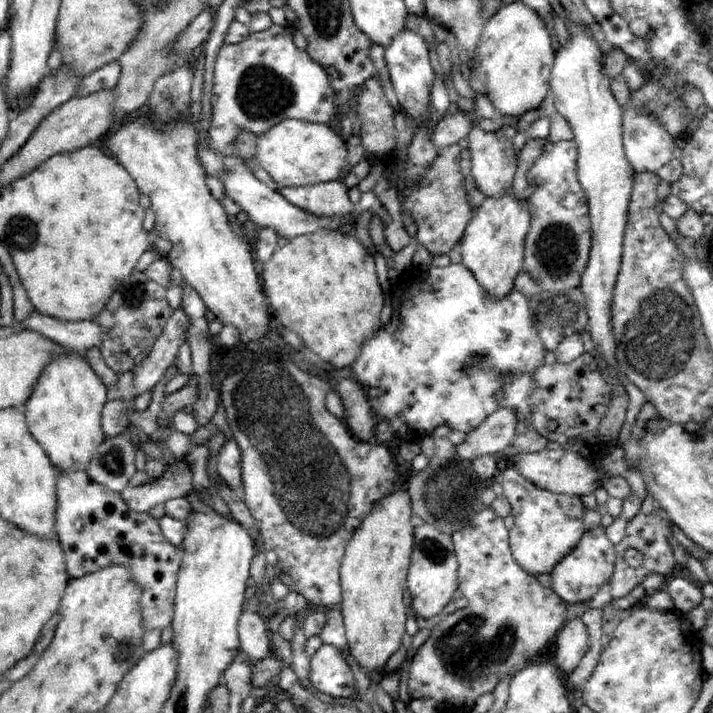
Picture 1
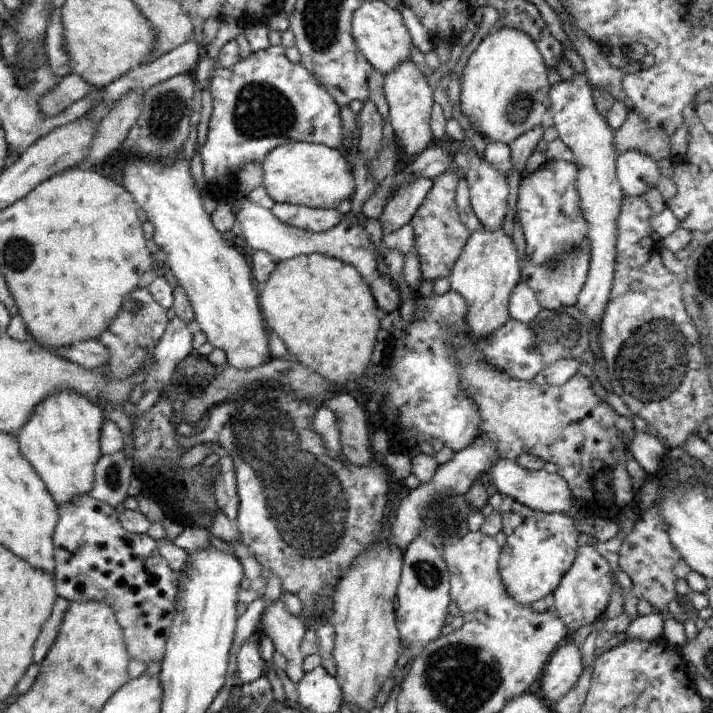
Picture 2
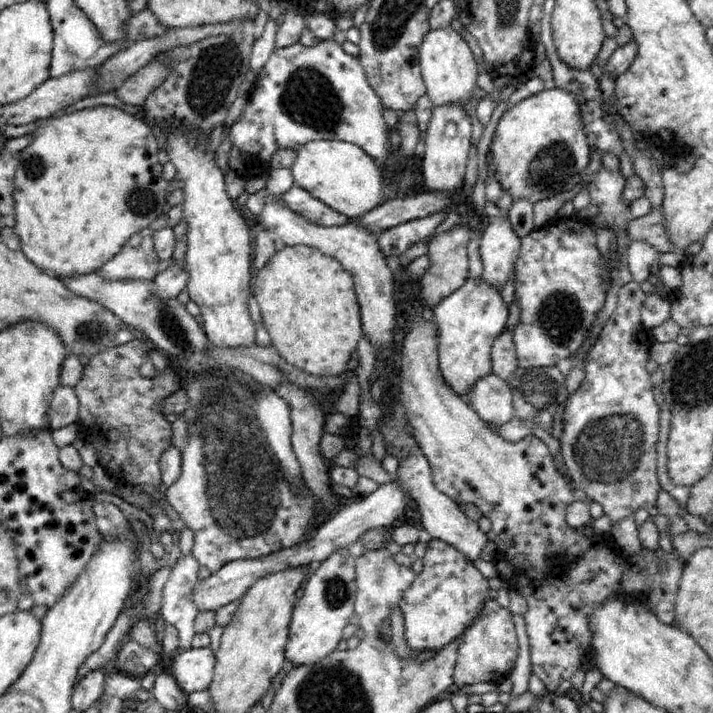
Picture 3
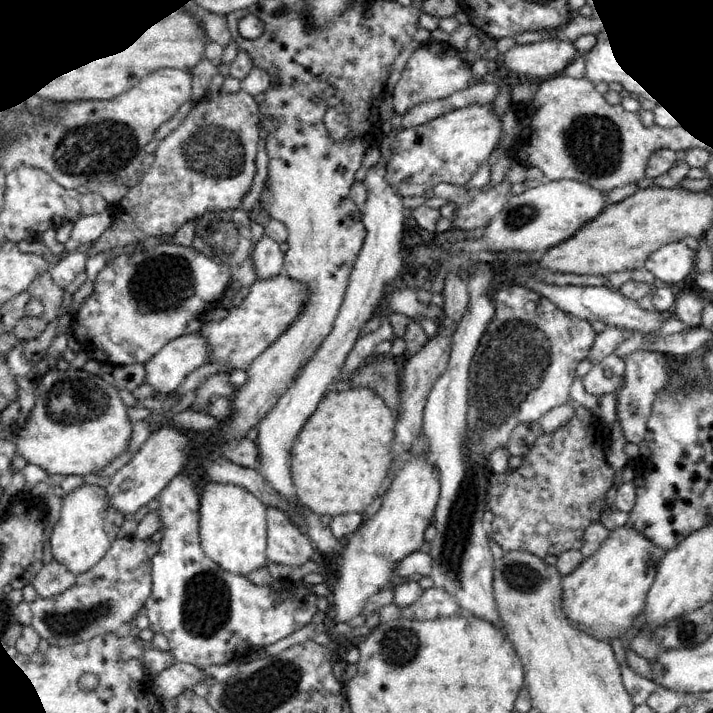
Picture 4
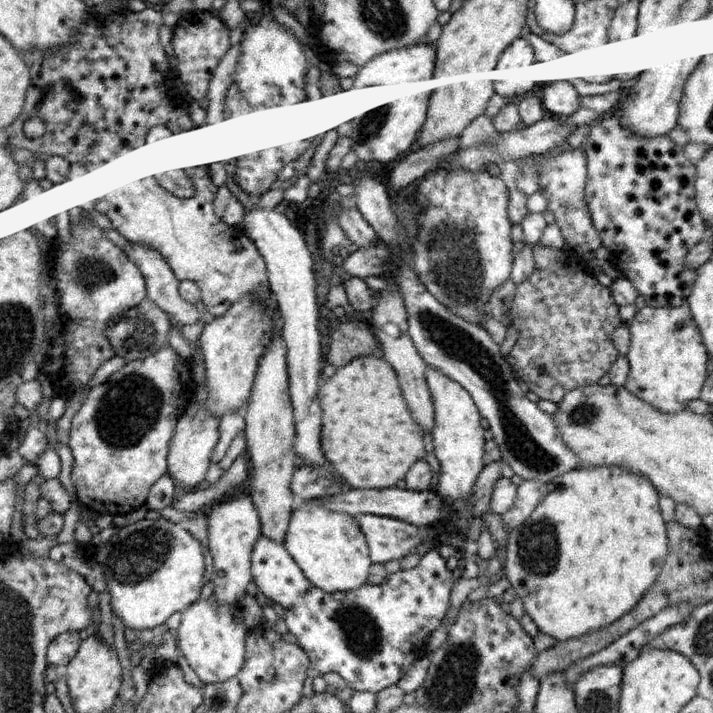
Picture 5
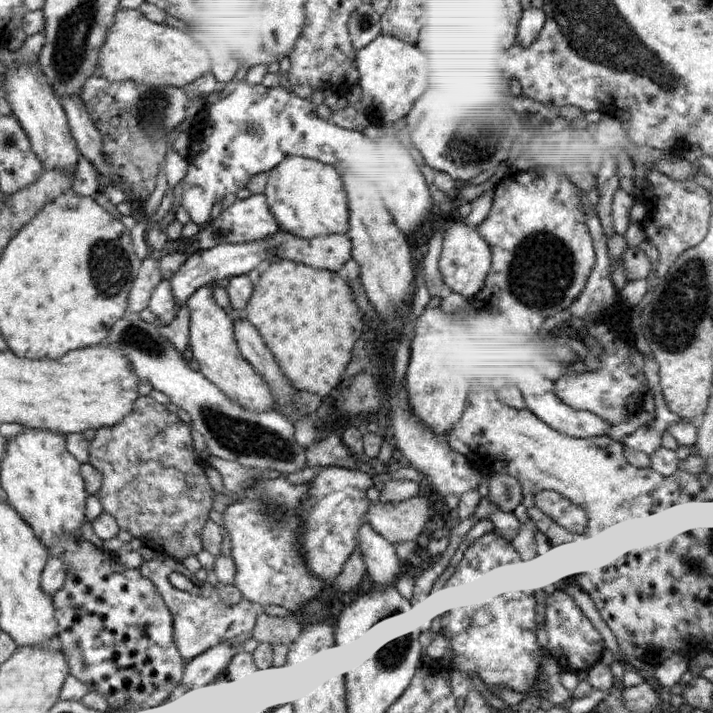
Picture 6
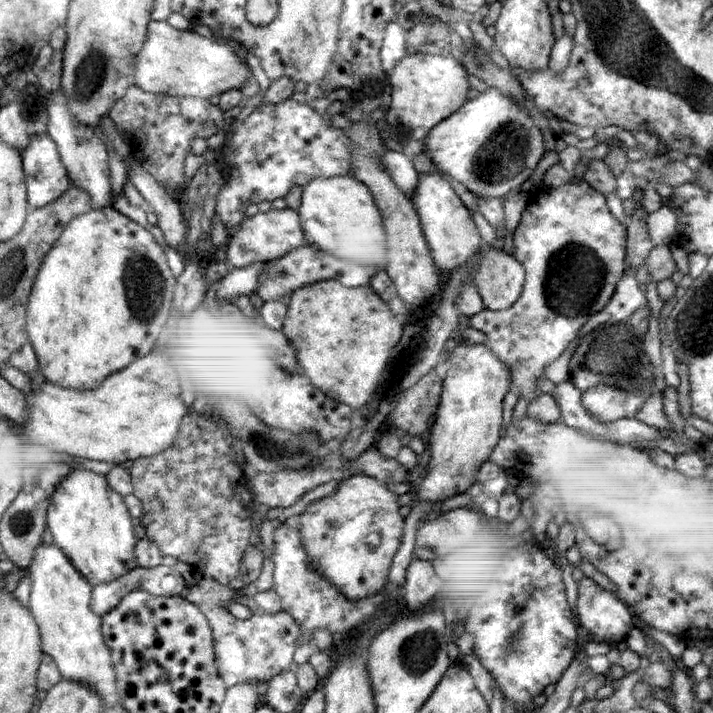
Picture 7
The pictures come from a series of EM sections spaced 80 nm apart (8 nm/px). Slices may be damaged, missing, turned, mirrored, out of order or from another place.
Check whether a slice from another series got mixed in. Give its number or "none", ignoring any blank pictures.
none

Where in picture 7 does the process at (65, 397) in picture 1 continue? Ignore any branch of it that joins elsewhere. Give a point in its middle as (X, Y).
(90, 522)

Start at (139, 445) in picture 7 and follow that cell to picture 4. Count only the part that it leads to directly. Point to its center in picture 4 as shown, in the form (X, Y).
(573, 679)

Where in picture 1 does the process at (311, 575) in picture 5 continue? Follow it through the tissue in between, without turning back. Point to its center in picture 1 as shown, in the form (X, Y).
(296, 153)

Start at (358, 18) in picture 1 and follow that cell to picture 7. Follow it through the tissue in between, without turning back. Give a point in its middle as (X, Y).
(427, 90)

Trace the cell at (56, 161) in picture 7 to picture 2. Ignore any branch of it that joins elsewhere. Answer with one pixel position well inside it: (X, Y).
(21, 118)

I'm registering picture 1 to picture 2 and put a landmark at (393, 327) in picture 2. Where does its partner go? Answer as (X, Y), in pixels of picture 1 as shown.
(399, 306)

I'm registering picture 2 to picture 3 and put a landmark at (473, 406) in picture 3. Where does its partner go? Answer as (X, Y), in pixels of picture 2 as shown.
(509, 361)

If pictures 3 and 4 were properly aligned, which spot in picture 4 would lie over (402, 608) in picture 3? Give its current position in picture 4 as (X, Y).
(474, 168)

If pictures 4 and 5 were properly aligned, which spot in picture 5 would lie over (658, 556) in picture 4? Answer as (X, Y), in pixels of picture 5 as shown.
(688, 322)

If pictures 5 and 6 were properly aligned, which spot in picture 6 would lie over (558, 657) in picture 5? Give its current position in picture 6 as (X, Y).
(60, 174)

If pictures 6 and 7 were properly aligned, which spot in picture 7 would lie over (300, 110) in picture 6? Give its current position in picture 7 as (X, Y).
(330, 124)

